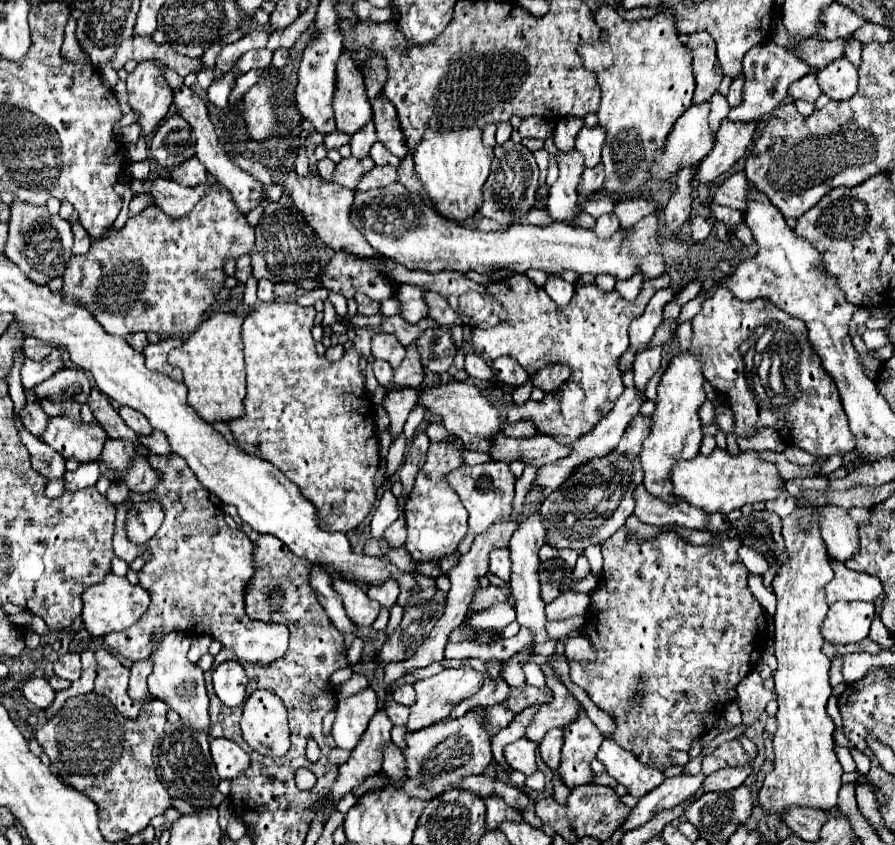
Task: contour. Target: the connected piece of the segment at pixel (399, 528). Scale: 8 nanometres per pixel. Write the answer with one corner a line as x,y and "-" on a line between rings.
400,515
386,531
384,531
384,541
388,545
388,549
398,549
404,545
406,541
406,521

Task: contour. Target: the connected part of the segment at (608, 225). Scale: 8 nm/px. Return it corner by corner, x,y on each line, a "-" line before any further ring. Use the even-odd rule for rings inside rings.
606,213
606,215
598,217
596,225
594,225
594,233
600,239
610,239
614,235
614,231
618,231
618,229
620,229
620,219
614,213

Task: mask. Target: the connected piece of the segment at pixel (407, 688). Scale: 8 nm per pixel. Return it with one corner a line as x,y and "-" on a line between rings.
398,683
398,685
394,685
392,699
396,703
400,703
400,705
412,705
414,703
414,689
412,689
412,685
410,683
402,683
402,685

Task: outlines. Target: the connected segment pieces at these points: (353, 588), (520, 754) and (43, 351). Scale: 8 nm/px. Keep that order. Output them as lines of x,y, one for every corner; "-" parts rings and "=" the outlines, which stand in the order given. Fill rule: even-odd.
334,579
332,587
342,597
346,615
356,627
370,627
376,621
380,613
378,601
372,601
366,595
366,591
362,591
356,583
346,581
346,579
=
524,737
514,741
514,743
510,743
510,745
506,745
506,749
504,749
506,763
512,769
524,773
526,777
536,773
536,747
538,747
536,743
526,741
=
26,337
24,343
22,343
22,351
26,357
30,357
32,361
40,361
44,357
48,357
52,351
60,351
62,349
46,349
46,345
42,345
40,341
34,341
34,337

